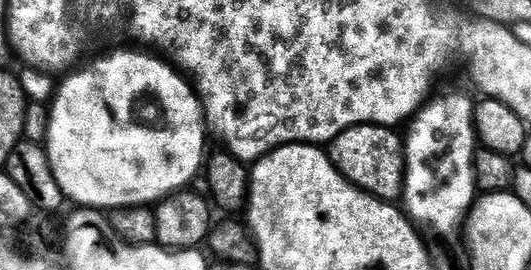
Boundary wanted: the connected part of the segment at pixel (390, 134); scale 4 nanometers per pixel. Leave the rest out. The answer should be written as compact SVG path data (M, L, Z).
M359 124L338 134L330 145L332 165L354 186L380 200L396 202L404 191L404 142L401 133L383 124Z

